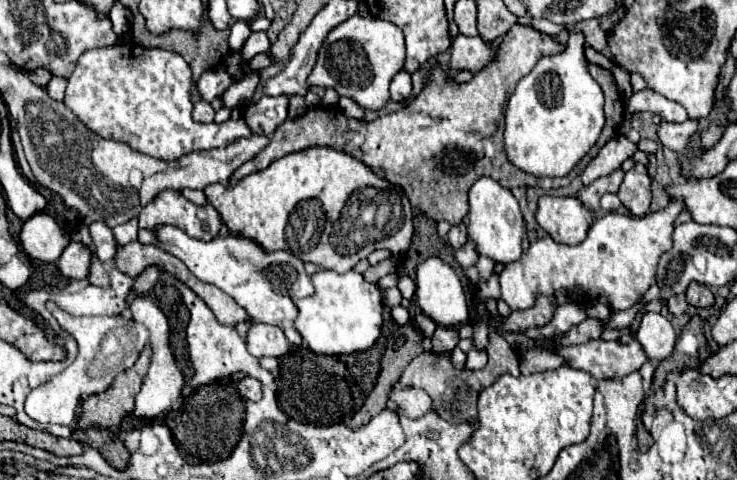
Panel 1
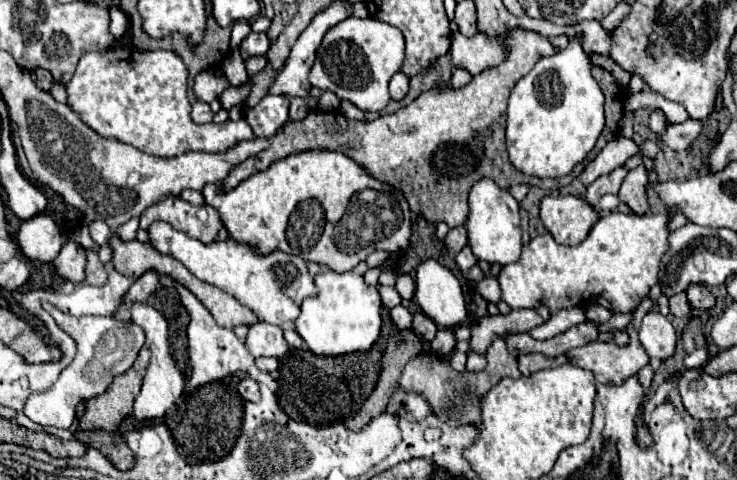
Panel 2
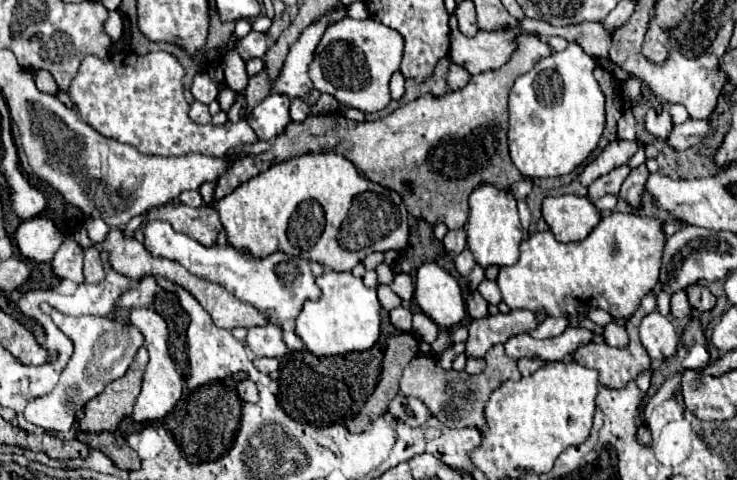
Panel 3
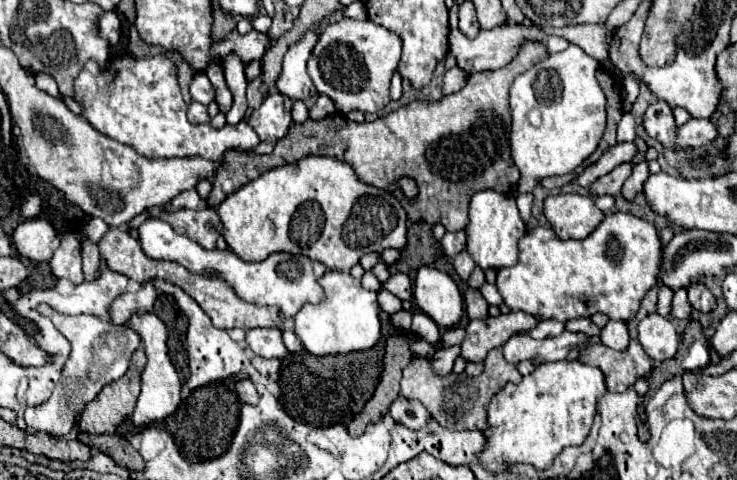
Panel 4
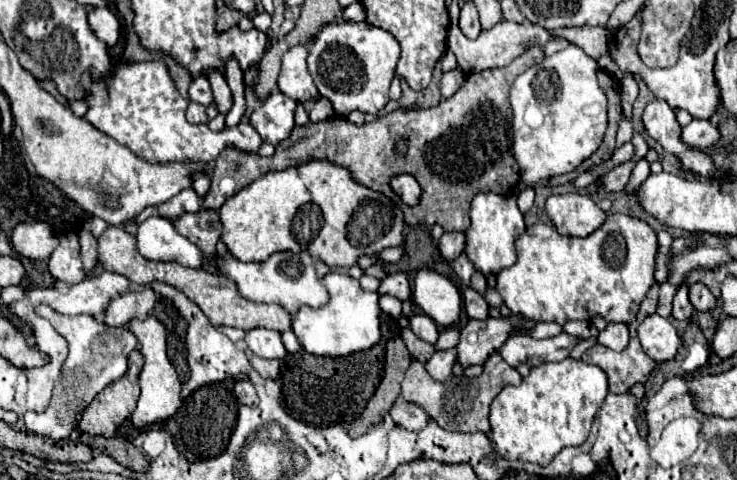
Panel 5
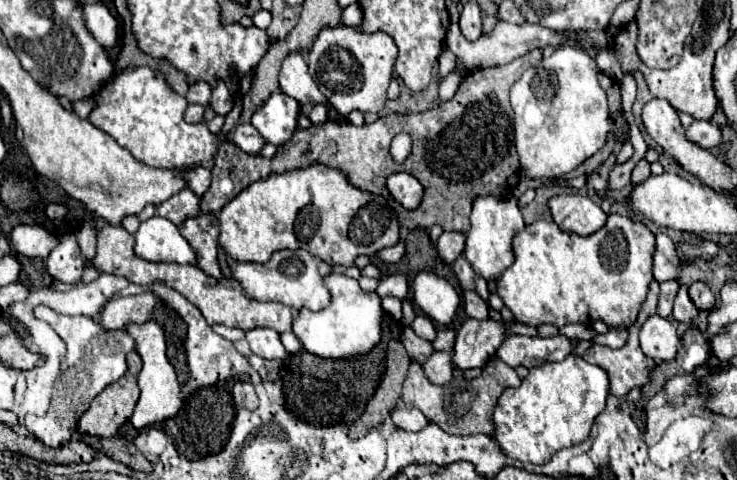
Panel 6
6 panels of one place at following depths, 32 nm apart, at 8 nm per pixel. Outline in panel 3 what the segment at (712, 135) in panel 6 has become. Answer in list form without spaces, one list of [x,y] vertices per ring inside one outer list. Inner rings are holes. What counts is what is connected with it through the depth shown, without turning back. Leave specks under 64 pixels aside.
[[[686,120],[684,124],[672,126],[668,134],[668,146],[674,150],[686,150],[690,146],[696,146],[706,134],[710,134],[710,124],[706,120]]]

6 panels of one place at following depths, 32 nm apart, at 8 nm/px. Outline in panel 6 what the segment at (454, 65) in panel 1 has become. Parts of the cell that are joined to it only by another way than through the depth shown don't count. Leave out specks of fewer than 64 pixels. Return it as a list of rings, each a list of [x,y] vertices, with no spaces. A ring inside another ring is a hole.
[[[498,22],[496,28],[490,32],[490,34],[482,34],[476,42],[470,42],[462,36],[458,23],[452,23],[449,26],[448,32],[445,38],[446,46],[456,54],[458,62],[468,70],[482,70],[482,68],[492,68],[492,66],[504,66],[504,64],[510,64],[514,58],[522,56],[524,52],[530,52],[532,48],[540,48],[544,50],[548,44],[568,44],[568,46],[576,46],[576,48],[582,48],[578,42],[570,40],[568,36],[564,34],[558,34],[554,30],[548,30],[540,24],[530,24],[530,22],[524,22],[524,24],[510,24],[510,22]]]

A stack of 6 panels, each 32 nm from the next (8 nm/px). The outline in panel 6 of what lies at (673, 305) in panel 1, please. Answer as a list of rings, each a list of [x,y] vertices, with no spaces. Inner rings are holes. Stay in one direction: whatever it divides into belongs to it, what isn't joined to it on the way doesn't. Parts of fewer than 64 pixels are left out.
[[[680,284],[680,290],[676,294],[676,300],[674,300],[674,318],[678,322],[692,322],[692,318],[698,314],[696,306],[692,304],[690,296],[688,296],[688,286],[686,284]]]

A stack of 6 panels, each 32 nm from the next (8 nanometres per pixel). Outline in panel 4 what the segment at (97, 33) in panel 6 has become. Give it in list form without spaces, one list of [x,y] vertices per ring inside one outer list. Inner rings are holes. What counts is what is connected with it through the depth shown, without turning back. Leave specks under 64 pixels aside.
[[[104,12],[104,16],[98,21],[98,30],[111,46],[116,45],[121,37],[121,22],[118,14],[116,12]]]

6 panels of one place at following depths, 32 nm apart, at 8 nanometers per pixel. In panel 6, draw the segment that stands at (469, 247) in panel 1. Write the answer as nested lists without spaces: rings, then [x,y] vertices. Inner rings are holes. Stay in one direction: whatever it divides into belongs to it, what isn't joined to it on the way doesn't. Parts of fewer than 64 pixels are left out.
[[[458,256],[458,258],[454,260],[452,268],[454,268],[454,272],[456,272],[458,280],[460,280],[460,286],[462,286],[464,290],[474,290],[474,282],[472,282],[474,270],[472,270],[472,266],[468,264],[468,260],[466,260],[464,256]]]

